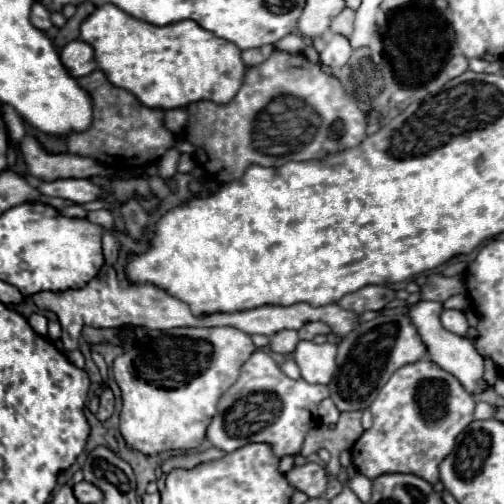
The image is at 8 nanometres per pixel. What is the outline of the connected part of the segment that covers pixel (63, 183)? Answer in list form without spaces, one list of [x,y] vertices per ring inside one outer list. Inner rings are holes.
[[[67,178],[67,180],[55,180],[55,182],[41,182],[37,188],[45,196],[59,196],[73,200],[77,204],[93,202],[101,196],[101,188],[93,184],[91,180],[79,180],[79,178]]]

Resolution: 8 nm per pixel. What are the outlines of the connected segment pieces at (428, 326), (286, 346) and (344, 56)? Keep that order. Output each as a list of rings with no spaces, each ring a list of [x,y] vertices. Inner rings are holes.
[[[419,302],[419,304],[411,306],[409,308],[409,314],[407,314],[411,318],[411,322],[415,324],[421,340],[427,346],[427,350],[429,350],[427,352],[429,360],[433,360],[435,364],[439,364],[443,370],[451,372],[465,386],[467,392],[481,394],[481,392],[489,390],[489,384],[483,378],[483,374],[485,374],[483,356],[477,352],[473,340],[469,340],[465,336],[457,336],[457,334],[453,334],[453,332],[449,332],[449,330],[445,330],[441,326],[441,320],[439,320],[441,310],[443,310],[443,304],[441,302]]]
[[[281,330],[281,332],[277,332],[277,334],[271,336],[269,348],[271,348],[271,352],[289,356],[289,354],[293,354],[297,342],[299,342],[299,336],[297,336],[295,330]]]
[[[333,34],[327,40],[327,48],[321,52],[321,60],[327,66],[339,70],[349,62],[351,54],[353,54],[353,48],[349,46],[349,40],[345,36],[341,36],[341,34]]]

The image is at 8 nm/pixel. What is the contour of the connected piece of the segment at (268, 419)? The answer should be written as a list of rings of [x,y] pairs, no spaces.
[[[255,350],[243,364],[239,380],[221,396],[217,414],[207,428],[207,438],[215,448],[225,452],[233,452],[251,442],[269,442],[279,458],[299,454],[307,432],[319,426],[317,406],[327,396],[327,386],[309,384],[303,378],[291,380],[267,352]]]

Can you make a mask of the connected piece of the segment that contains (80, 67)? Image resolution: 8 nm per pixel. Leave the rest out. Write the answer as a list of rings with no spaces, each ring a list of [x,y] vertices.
[[[83,40],[69,42],[61,50],[61,62],[73,78],[81,78],[85,74],[91,74],[97,68],[95,58],[93,58],[93,50]]]

